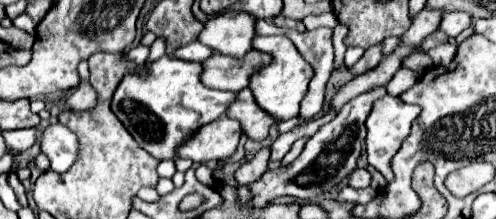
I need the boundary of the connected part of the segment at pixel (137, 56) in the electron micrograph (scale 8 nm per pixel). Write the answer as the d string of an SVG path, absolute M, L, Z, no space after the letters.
M138 44L134 50L126 52L126 60L132 60L132 62L134 62L138 68L144 64L146 56L148 56L148 48L144 48L142 44Z

